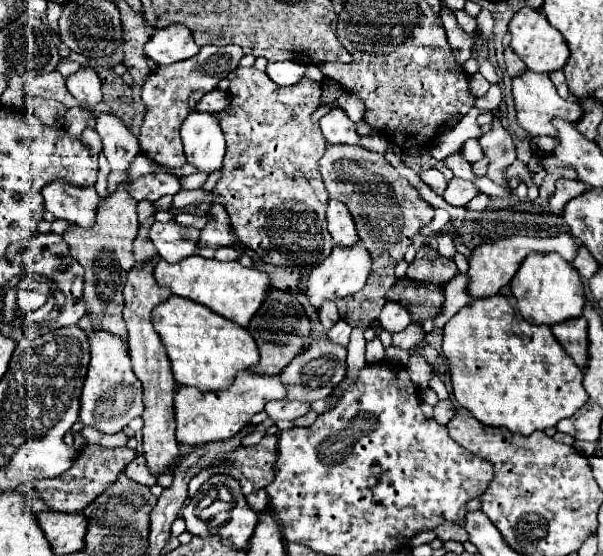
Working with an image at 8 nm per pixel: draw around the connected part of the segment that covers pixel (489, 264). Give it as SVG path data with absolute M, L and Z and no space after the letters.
M560 234L560 236L554 237L510 235L506 236L506 238L500 238L498 242L482 244L482 246L478 246L474 250L474 256L468 260L470 262L470 270L468 270L468 278L470 278L468 290L470 290L470 296L476 300L476 298L498 294L498 290L512 280L512 276L516 274L516 270L520 268L522 260L528 254L534 254L534 252L540 252L540 254L558 252L564 260L572 262L576 258L578 248L580 248L580 242L576 242L570 234Z

